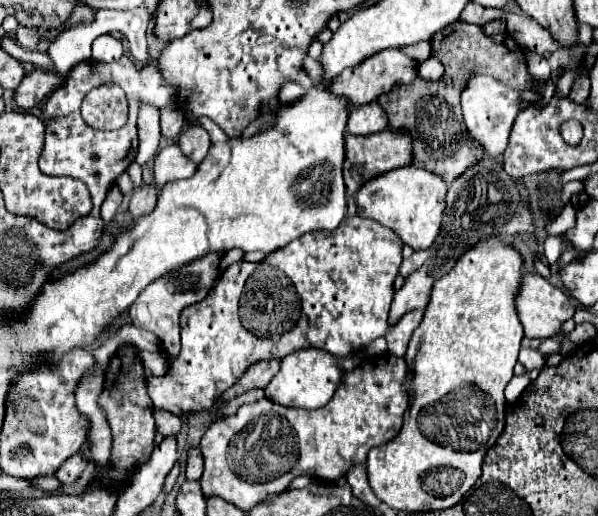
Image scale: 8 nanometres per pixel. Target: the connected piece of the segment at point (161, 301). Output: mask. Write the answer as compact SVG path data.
M224 252L206 254L206 256L202 256L202 258L192 260L190 264L182 266L180 270L170 272L172 276L170 276L170 274L164 274L164 276L156 278L154 282L150 282L150 284L140 292L140 296L136 298L136 302L130 306L132 324L154 332L154 334L160 338L162 348L168 352L166 356L168 356L170 360L180 352L180 324L178 324L180 312L182 312L186 306L200 302L200 300L210 292L210 288L214 286L216 278L218 278L218 268L220 268L222 256L224 256Z

